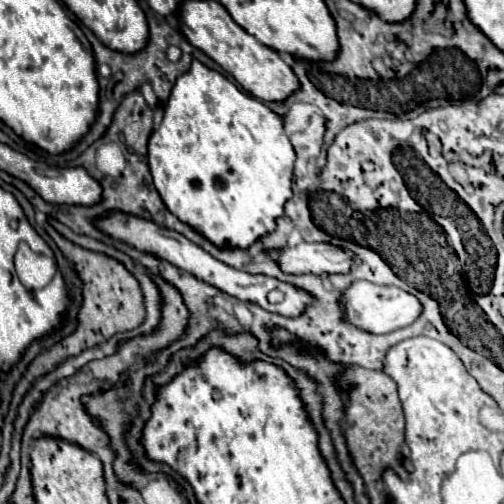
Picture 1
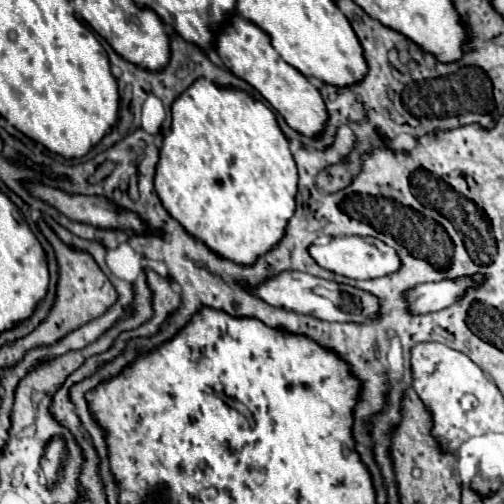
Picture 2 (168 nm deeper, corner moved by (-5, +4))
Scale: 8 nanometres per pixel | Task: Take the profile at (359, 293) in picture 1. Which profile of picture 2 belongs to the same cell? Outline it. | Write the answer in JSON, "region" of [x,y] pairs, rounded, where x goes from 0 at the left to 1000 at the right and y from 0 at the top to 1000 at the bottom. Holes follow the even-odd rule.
{"region":[[[940,542],[933,550],[837,562],[829,569],[813,573],[813,581],[806,581],[806,589],[813,589],[813,621],[829,625],[829,621],[857,621],[857,617],[885,613],[897,601],[905,601],[909,593],[917,593],[929,581],[929,573],[948,569],[960,558],[964,558],[964,550],[956,542]]]}

